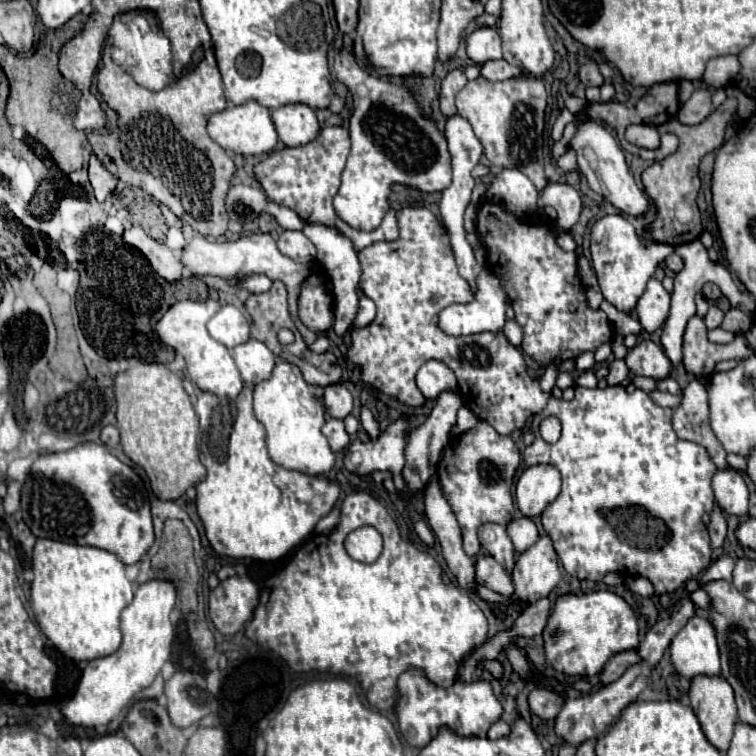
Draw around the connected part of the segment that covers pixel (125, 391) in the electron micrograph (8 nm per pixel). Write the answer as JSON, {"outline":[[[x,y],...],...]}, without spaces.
{"outline":[[[135,362],[125,372],[117,374],[115,384],[115,400],[117,400],[117,428],[121,432],[121,446],[125,454],[145,470],[153,492],[159,500],[177,500],[185,494],[189,486],[201,482],[207,474],[205,466],[199,460],[197,434],[199,434],[199,418],[191,406],[187,392],[183,390],[181,378],[167,370],[165,364],[143,364]]]}

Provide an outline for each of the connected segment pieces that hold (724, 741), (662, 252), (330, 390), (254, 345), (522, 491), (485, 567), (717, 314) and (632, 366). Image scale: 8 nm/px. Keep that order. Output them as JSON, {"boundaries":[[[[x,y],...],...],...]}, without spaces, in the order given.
{"boundaries":[[[[695,676],[689,686],[689,698],[709,742],[721,752],[727,752],[733,738],[733,726],[737,724],[731,684],[723,676]]],[[[619,222],[619,224],[609,224],[609,226],[619,226],[619,228],[609,228],[603,238],[603,248],[601,252],[605,254],[605,260],[593,260],[593,270],[599,280],[601,294],[607,302],[611,302],[617,310],[621,312],[631,312],[645,292],[645,286],[653,272],[657,270],[659,264],[665,262],[667,256],[673,254],[671,244],[661,244],[661,242],[651,242],[649,246],[641,242],[637,236],[635,228],[629,222]]],[[[331,384],[325,388],[323,404],[325,404],[325,410],[329,416],[343,420],[353,410],[353,396],[343,384]]],[[[249,338],[245,344],[231,348],[231,354],[245,384],[257,384],[269,378],[277,360],[277,356],[255,338]]],[[[535,464],[523,470],[515,484],[517,506],[523,516],[539,516],[561,492],[561,474],[549,464]]],[[[485,554],[477,560],[477,564],[475,564],[475,582],[483,584],[483,586],[487,586],[495,592],[501,592],[501,594],[511,594],[513,592],[511,578],[505,574],[505,570],[489,554]]],[[[711,304],[711,306],[709,306],[709,312],[707,312],[707,316],[705,316],[705,326],[707,326],[707,328],[719,328],[721,322],[723,322],[723,310],[721,310],[719,306]]],[[[651,340],[639,342],[635,348],[631,348],[625,362],[633,374],[649,376],[653,380],[667,378],[671,372],[669,358],[661,350],[661,346],[651,342]]]]}

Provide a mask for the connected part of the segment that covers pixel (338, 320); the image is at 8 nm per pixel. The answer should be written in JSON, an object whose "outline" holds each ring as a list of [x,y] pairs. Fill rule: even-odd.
{"outline":[[[305,224],[303,234],[315,244],[317,248],[317,260],[321,260],[333,280],[333,294],[335,294],[335,322],[333,330],[337,336],[345,336],[347,330],[351,328],[355,314],[357,314],[357,304],[359,304],[359,294],[357,294],[357,282],[361,276],[361,266],[357,260],[357,252],[353,250],[353,244],[349,238],[345,238],[341,232],[323,226],[323,224]]]}

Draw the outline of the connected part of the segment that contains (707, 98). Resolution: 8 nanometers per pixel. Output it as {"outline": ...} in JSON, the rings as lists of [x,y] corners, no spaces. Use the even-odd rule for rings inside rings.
{"outline":[[[697,88],[693,96],[683,104],[679,110],[679,120],[683,124],[701,124],[713,110],[711,104],[711,90],[709,88]]]}

